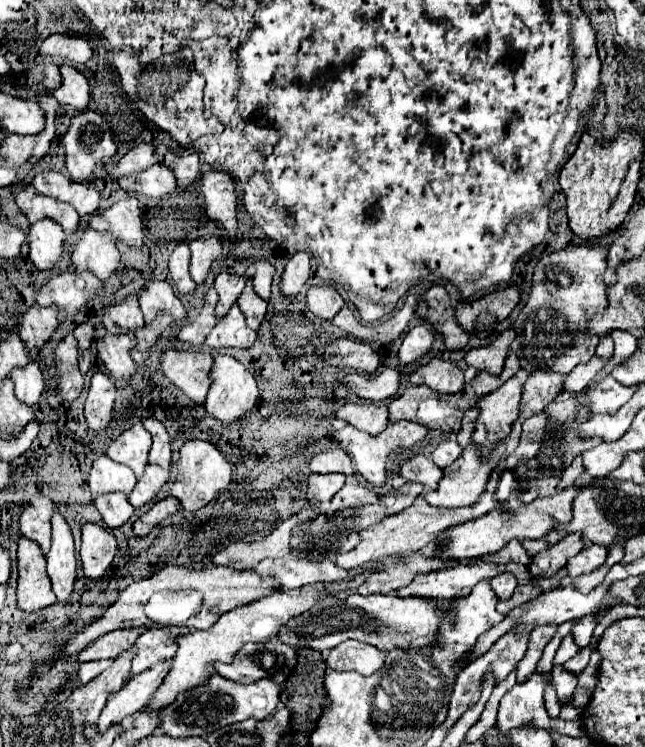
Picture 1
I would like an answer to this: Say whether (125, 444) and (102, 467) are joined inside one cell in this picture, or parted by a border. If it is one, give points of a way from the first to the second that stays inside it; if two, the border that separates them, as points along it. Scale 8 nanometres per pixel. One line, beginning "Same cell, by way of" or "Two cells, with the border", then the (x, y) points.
Two cells, with the border (106, 453), (111, 460), (114, 460), (119, 464), (124, 464), (126, 467), (129, 467), (135, 473), (135, 476), (138, 479)

